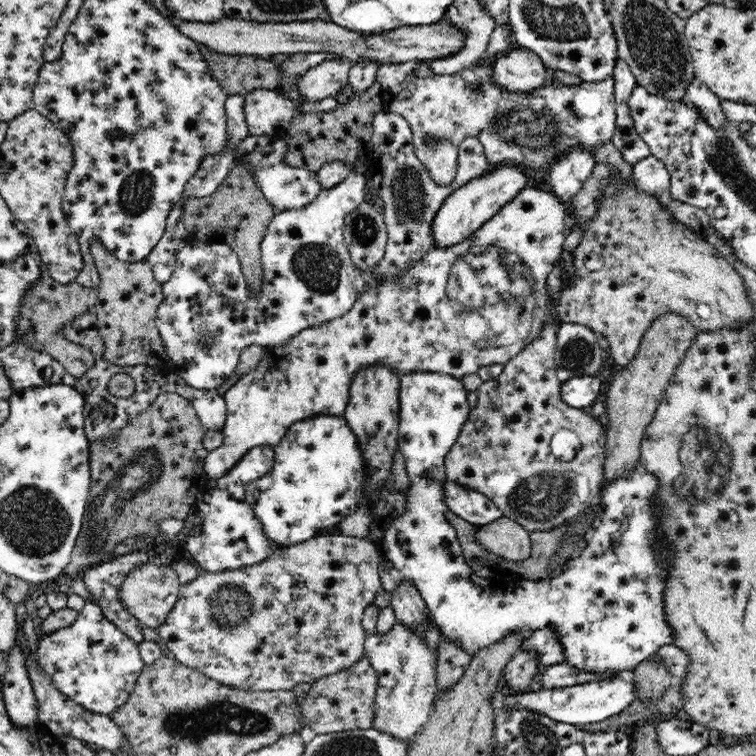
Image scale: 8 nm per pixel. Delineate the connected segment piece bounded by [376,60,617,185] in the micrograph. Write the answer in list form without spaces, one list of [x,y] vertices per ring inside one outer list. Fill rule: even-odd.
[[[494,60],[488,63],[474,63],[455,75],[437,75],[430,64],[424,61],[407,61],[400,64],[380,65],[376,80],[382,85],[386,97],[382,101],[383,110],[405,118],[413,132],[413,149],[417,159],[428,168],[429,175],[438,184],[451,184],[457,175],[459,146],[470,137],[477,138],[484,147],[485,155],[493,167],[500,164],[526,166],[530,170],[550,168],[554,156],[570,152],[575,145],[582,145],[589,152],[600,144],[612,141],[616,130],[616,105],[612,76],[606,80],[584,82],[566,86],[558,82],[541,86],[532,93],[514,93],[502,90],[492,78]]]

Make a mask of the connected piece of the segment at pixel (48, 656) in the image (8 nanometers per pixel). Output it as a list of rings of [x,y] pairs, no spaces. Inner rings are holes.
[[[89,601],[86,602],[78,613],[77,619],[70,626],[58,628],[39,639],[37,657],[44,675],[51,677],[54,686],[58,687],[66,698],[90,712],[106,716],[109,716],[116,708],[120,708],[130,698],[131,691],[134,690],[137,679],[146,665],[140,656],[138,643],[126,636],[126,633],[104,616],[100,605],[92,604]]]

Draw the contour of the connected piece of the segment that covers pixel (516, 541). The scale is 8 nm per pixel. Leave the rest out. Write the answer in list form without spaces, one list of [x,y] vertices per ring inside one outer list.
[[[504,516],[478,527],[475,540],[506,561],[520,562],[531,555],[530,534],[515,520]]]

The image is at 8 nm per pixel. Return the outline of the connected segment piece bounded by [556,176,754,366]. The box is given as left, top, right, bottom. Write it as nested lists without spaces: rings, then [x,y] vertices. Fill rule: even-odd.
[[[612,176],[612,182],[606,186],[604,190],[606,194],[606,200],[602,204],[602,208],[598,210],[598,214],[594,214],[594,222],[587,222],[582,228],[582,240],[578,242],[578,246],[572,251],[572,259],[574,259],[574,277],[570,282],[566,283],[563,288],[556,311],[561,323],[578,323],[586,325],[590,330],[602,334],[602,336],[608,336],[609,348],[612,348],[612,358],[616,360],[616,364],[620,366],[626,366],[638,352],[638,346],[642,336],[644,336],[646,330],[650,328],[652,322],[656,320],[660,315],[672,312],[676,313],[692,323],[701,332],[708,332],[711,329],[719,329],[726,325],[736,325],[739,321],[746,321],[750,316],[754,316],[754,311],[751,310],[750,297],[746,295],[746,283],[742,282],[742,276],[738,275],[738,271],[734,270],[732,263],[726,259],[726,257],[718,254],[706,238],[700,238],[696,236],[685,224],[682,224],[679,220],[676,220],[670,211],[660,204],[660,201],[644,191],[638,191],[635,188],[635,184],[632,182],[626,182],[626,184],[620,184],[620,176]],[[590,254],[600,254],[604,258],[604,265],[600,270],[590,270],[584,265],[584,260],[590,256]],[[700,304],[708,304],[710,306],[710,318],[707,320],[702,319],[698,314],[698,306]]]

